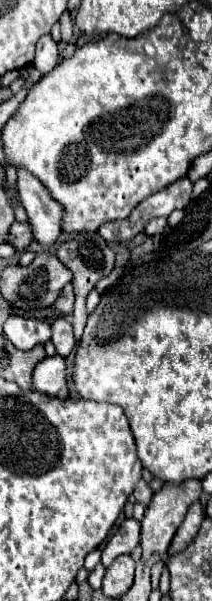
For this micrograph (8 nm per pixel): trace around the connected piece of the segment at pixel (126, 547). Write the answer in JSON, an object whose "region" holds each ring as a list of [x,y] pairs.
{"region":[[[124,520],[118,532],[110,538],[106,548],[102,550],[102,564],[110,566],[116,556],[120,554],[130,554],[134,546],[140,542],[140,522],[138,520]]]}

